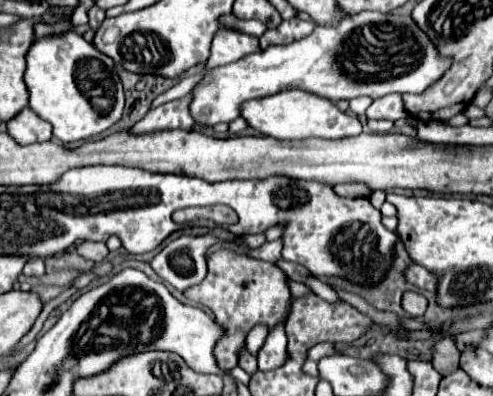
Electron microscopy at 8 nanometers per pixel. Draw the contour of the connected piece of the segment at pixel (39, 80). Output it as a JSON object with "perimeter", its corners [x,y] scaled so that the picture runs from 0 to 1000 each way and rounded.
{"perimeter":[[[136,81],[132,91],[87,91],[67,106],[67,116],[55,131],[51,212],[59,222],[59,273],[108,318],[108,343],[120,348],[124,359],[189,348],[245,303],[254,247],[229,152],[205,136],[185,106],[168,101],[152,81]]]}

